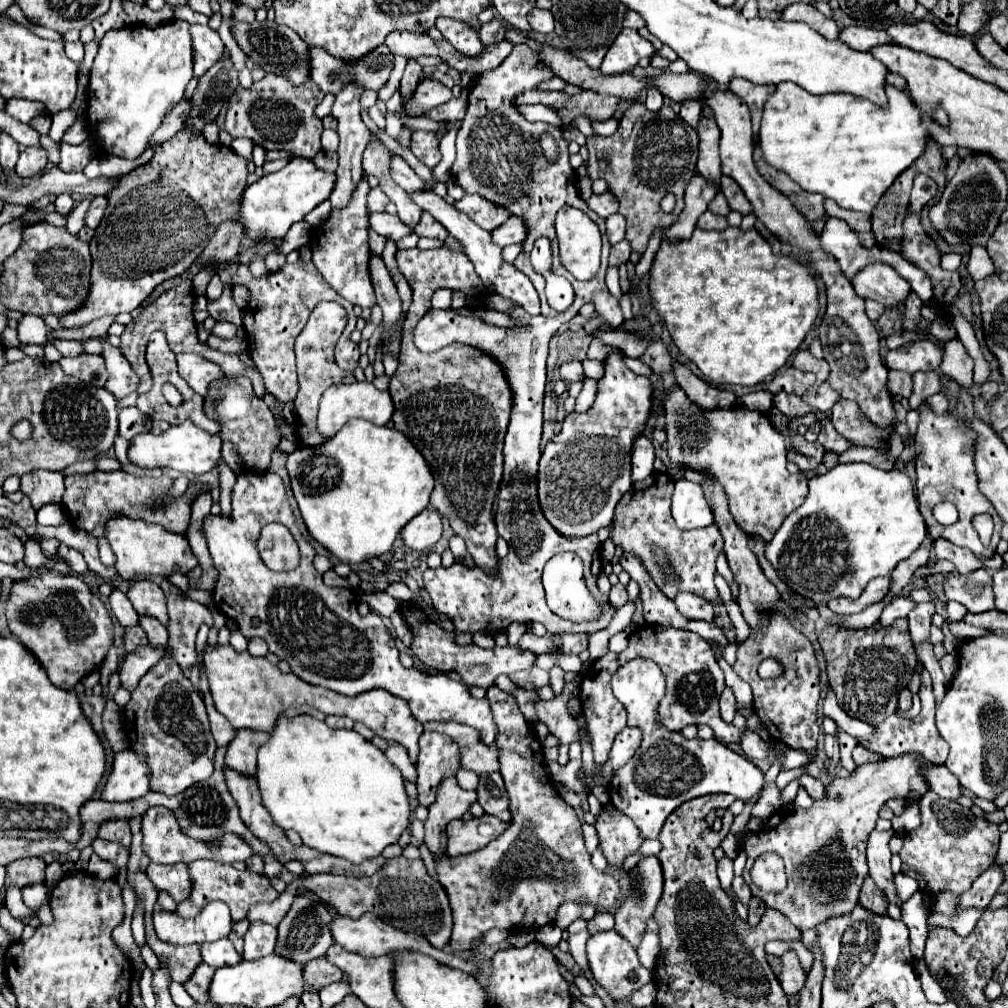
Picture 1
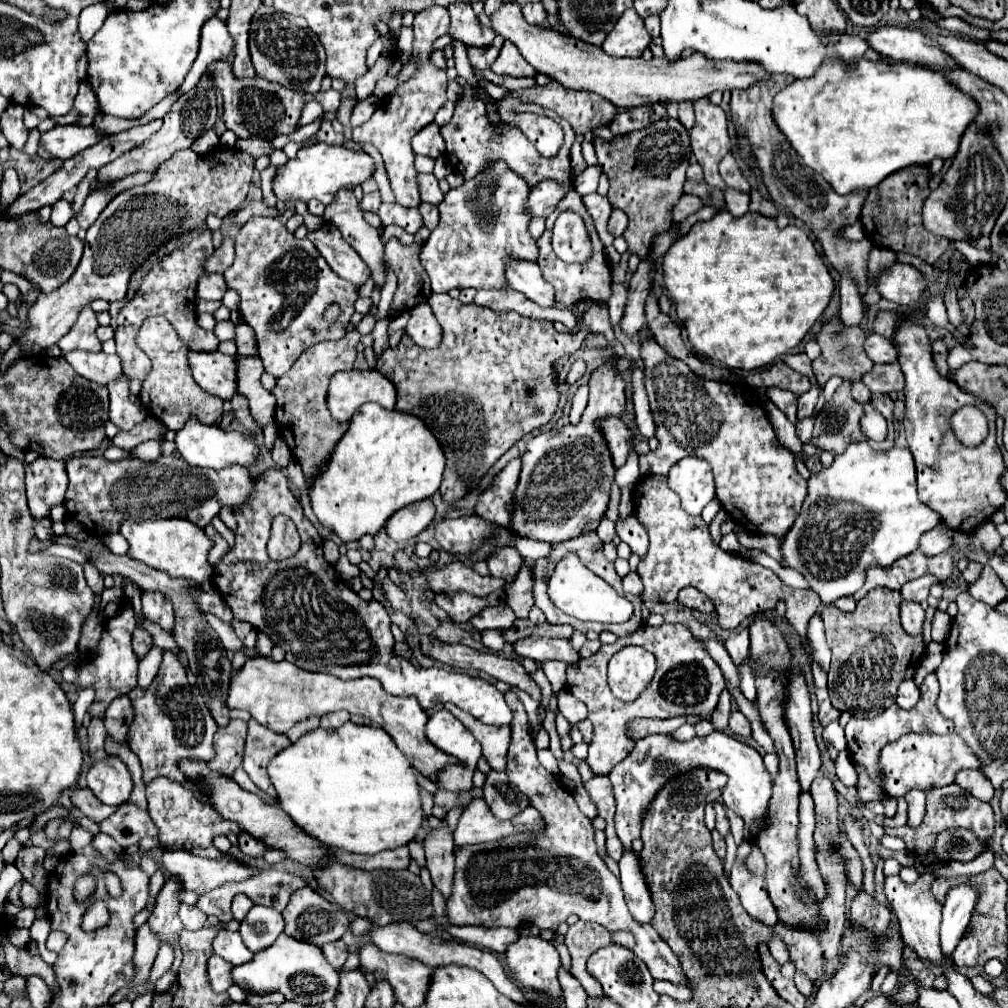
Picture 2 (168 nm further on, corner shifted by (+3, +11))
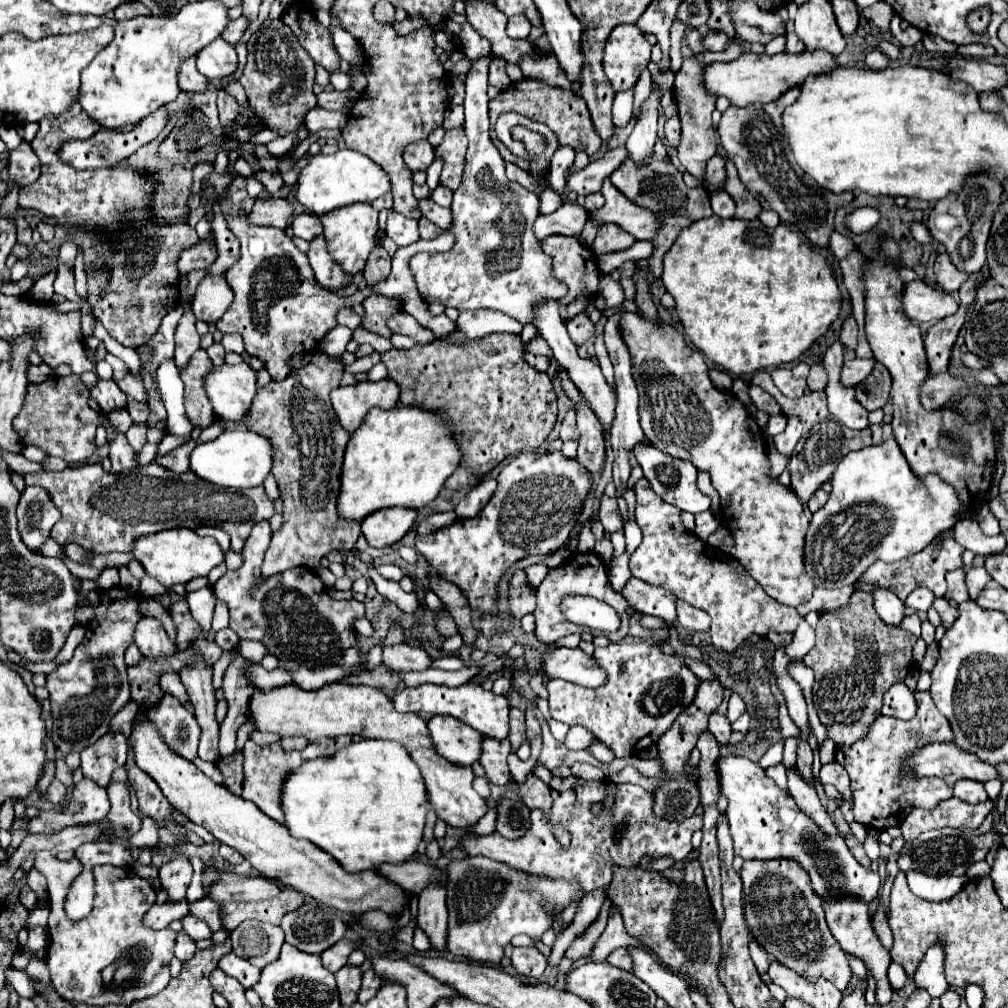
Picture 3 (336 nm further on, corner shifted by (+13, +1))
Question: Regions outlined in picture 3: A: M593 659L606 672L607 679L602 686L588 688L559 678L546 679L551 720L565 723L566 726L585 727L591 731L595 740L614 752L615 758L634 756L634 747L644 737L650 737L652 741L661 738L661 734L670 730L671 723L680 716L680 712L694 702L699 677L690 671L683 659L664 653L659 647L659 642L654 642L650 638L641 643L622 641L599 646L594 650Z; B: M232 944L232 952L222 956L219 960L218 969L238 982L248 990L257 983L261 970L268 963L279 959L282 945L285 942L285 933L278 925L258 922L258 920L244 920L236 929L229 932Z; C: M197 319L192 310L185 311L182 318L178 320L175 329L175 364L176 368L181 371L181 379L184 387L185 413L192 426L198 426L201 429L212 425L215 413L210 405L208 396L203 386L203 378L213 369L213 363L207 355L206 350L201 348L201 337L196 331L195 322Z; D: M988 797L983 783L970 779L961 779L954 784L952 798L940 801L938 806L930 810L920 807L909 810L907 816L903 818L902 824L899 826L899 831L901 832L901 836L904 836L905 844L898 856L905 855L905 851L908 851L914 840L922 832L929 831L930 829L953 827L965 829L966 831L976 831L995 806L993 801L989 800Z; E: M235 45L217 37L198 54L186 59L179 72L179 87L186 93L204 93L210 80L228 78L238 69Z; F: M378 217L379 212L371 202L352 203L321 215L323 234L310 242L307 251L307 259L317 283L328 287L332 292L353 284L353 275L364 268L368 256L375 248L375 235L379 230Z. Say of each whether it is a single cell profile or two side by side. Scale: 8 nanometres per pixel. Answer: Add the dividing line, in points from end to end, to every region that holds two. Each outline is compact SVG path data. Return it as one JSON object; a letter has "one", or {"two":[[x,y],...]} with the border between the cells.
{"A":"one","B":{"two":[[232,952],[245,958],[260,970]]},"C":{"two":[[200,348],[191,356],[186,368],[181,372]]},"D":{"two":[[953,796],[971,804],[988,800]]},"E":{"two":[[195,56],[194,64],[196,68],[209,80]]},"F":{"two":[[323,233],[326,241],[326,250],[329,255],[352,276]]}}

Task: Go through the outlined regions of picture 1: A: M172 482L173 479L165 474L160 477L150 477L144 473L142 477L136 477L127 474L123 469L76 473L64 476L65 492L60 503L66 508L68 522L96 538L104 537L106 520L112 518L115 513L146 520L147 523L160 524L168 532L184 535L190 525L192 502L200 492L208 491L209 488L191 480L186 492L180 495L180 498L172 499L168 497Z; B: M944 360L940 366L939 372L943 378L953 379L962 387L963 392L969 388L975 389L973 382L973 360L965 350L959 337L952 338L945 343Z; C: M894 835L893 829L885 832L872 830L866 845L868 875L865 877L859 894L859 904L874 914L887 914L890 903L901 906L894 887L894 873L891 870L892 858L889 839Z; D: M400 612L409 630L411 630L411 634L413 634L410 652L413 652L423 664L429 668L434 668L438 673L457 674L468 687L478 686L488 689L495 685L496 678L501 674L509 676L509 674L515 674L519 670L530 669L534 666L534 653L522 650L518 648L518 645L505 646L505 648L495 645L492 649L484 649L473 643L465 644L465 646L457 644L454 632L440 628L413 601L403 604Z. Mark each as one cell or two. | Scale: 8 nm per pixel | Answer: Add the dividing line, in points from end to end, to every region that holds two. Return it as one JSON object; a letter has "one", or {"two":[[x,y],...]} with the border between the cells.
{"A":"one","B":"one","C":{"two":[[868,874],[884,893],[889,903]]},"D":"one"}

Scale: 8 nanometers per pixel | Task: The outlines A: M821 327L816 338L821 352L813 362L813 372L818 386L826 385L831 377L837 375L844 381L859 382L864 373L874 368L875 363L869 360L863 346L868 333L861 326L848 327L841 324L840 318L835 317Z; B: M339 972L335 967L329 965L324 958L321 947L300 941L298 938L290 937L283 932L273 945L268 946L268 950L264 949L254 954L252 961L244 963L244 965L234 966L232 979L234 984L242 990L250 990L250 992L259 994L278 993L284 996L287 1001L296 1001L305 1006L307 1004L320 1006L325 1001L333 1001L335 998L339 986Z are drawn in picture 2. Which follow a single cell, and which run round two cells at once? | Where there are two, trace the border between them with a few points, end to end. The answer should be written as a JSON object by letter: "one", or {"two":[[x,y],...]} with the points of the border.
{"A":"one","B":"one"}

